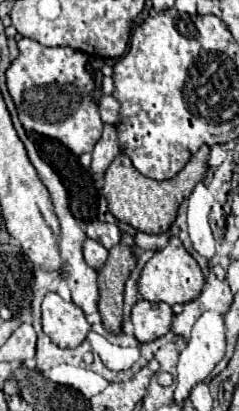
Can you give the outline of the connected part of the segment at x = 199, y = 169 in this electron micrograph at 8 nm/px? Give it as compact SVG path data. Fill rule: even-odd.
M203 145L175 177L167 181L155 181L155 179L147 179L141 173L137 173L137 169L131 165L131 159L121 153L113 159L109 169L105 171L104 184L100 192L109 205L109 211L119 221L129 223L131 227L143 233L165 233L175 221L179 203L187 199L193 187L205 177L207 159L209 159L209 147Z

